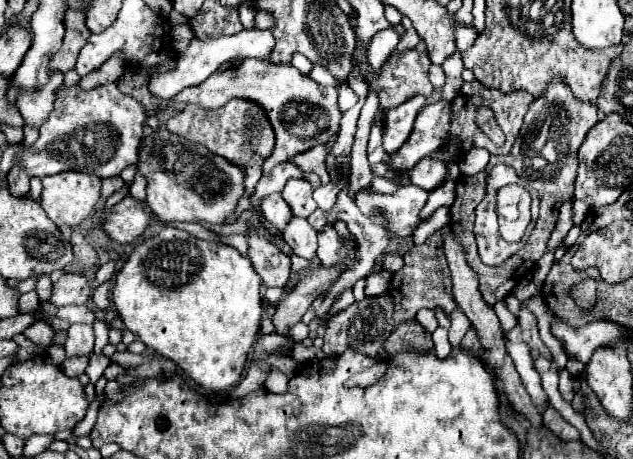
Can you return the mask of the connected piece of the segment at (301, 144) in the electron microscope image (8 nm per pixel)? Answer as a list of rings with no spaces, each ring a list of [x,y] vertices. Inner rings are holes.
[[[245,59],[241,63],[239,69],[229,69],[225,73],[215,71],[209,79],[205,79],[201,85],[195,87],[187,87],[185,91],[181,91],[179,95],[175,95],[169,101],[161,101],[155,99],[149,91],[147,91],[147,83],[149,83],[149,75],[141,69],[141,67],[129,67],[129,71],[125,71],[121,75],[121,79],[117,81],[119,89],[131,97],[135,97],[145,111],[159,111],[165,105],[173,105],[173,103],[195,103],[203,109],[219,109],[223,107],[229,99],[235,97],[243,97],[249,101],[259,103],[267,115],[269,121],[275,129],[275,151],[273,151],[273,167],[281,161],[287,161],[315,145],[323,145],[329,141],[329,137],[333,137],[339,131],[339,123],[341,123],[341,109],[337,105],[337,89],[335,87],[323,87],[319,83],[315,83],[313,79],[309,79],[307,75],[299,73],[299,69],[295,69],[289,63],[281,63],[281,65],[273,65],[269,59]]]

